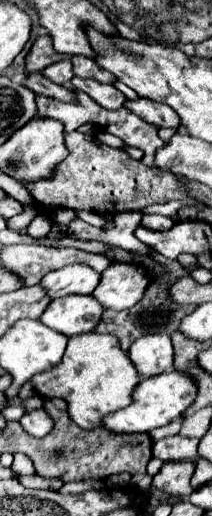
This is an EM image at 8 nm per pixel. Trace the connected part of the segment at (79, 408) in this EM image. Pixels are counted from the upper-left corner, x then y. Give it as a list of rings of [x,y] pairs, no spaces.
[[[92,331],[68,339],[62,363],[52,367],[52,371],[36,375],[30,383],[42,399],[64,399],[68,403],[68,415],[78,427],[96,429],[104,415],[132,403],[132,389],[138,385],[138,373],[114,335]]]

